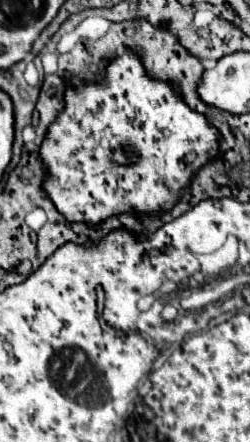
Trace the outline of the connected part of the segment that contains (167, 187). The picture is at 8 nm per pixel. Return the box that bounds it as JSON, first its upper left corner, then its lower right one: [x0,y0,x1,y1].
[41,48,219,224]

